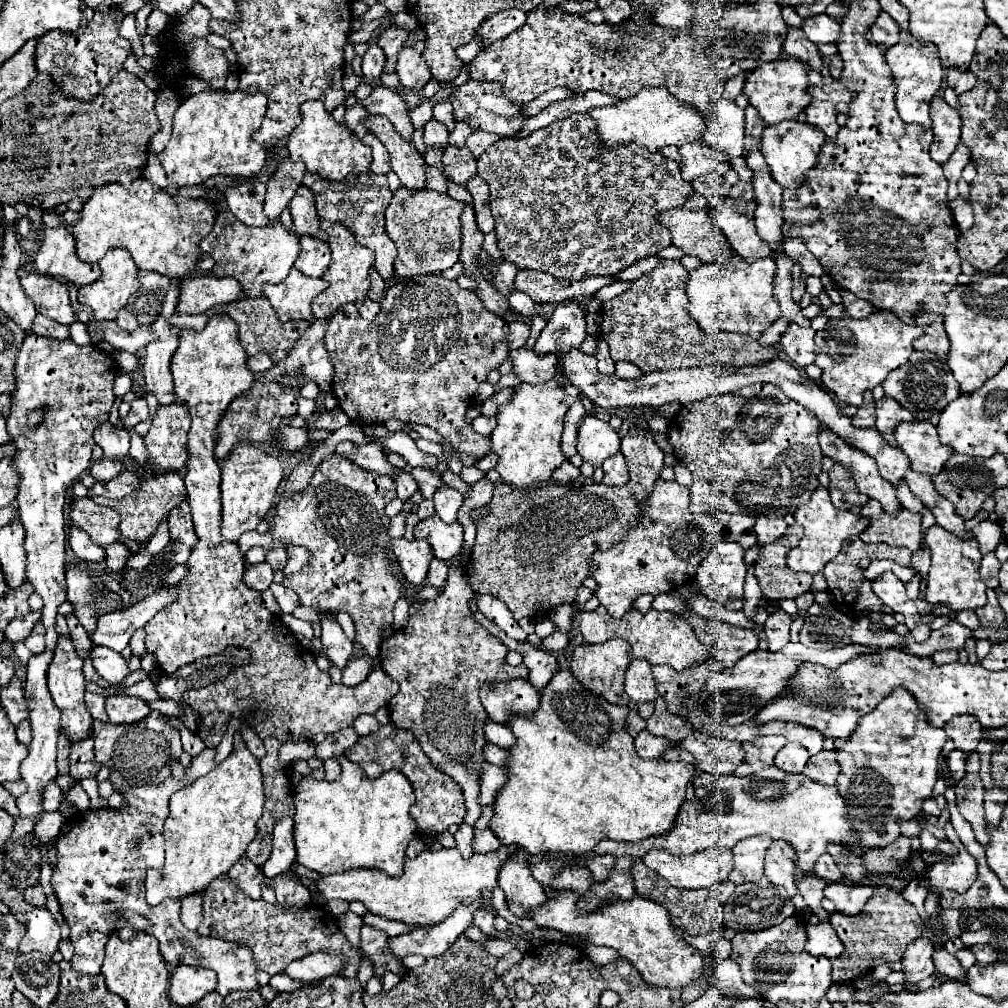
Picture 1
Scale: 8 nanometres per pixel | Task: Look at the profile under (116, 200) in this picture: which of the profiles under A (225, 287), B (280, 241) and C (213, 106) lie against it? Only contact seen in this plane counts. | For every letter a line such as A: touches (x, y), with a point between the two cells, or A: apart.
A: touches (189, 274)
B: touches (208, 233)
C: touches (170, 194)

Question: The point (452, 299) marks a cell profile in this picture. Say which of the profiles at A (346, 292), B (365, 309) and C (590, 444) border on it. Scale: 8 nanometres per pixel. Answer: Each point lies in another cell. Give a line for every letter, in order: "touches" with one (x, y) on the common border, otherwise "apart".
A: touches (341, 306)
B: touches (365, 318)
C: apart

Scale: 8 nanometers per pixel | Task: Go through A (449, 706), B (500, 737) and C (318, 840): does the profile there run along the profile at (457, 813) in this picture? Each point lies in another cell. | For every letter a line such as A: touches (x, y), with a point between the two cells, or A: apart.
A: touches (435, 766)
B: apart
C: touches (389, 770)

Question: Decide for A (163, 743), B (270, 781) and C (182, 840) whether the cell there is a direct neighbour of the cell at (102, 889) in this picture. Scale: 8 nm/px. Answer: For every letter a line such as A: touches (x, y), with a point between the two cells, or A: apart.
A: touches (143, 784)
B: touches (224, 733)
C: touches (169, 812)

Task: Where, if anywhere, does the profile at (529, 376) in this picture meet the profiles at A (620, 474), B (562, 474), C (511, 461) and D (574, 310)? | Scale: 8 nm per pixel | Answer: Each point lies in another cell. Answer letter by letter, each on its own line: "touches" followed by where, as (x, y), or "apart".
A: apart
B: apart
C: touches (544, 383)
D: touches (545, 355)

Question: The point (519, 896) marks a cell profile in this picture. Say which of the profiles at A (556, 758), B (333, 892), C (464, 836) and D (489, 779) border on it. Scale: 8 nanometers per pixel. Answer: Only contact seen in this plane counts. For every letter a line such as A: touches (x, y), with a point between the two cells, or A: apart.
A: touches (524, 850)
B: touches (502, 867)
C: apart
D: apart

